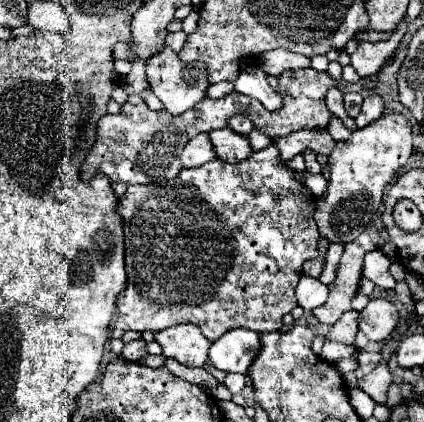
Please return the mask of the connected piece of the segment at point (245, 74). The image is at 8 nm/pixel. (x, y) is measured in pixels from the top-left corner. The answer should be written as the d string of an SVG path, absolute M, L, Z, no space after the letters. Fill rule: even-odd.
M248 66L240 72L234 82L234 92L260 100L268 112L278 112L282 108L282 98L268 86L266 74L258 66Z

